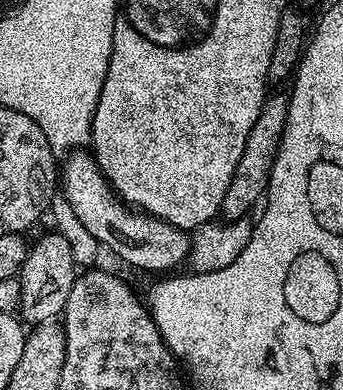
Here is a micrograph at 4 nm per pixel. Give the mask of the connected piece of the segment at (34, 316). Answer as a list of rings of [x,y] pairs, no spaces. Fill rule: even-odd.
[[[56,232],[45,234],[37,243],[28,247],[25,262],[21,265],[21,303],[19,314],[26,323],[54,321],[64,311],[67,296],[71,296],[73,281],[77,279],[79,267],[71,256],[71,244]]]

